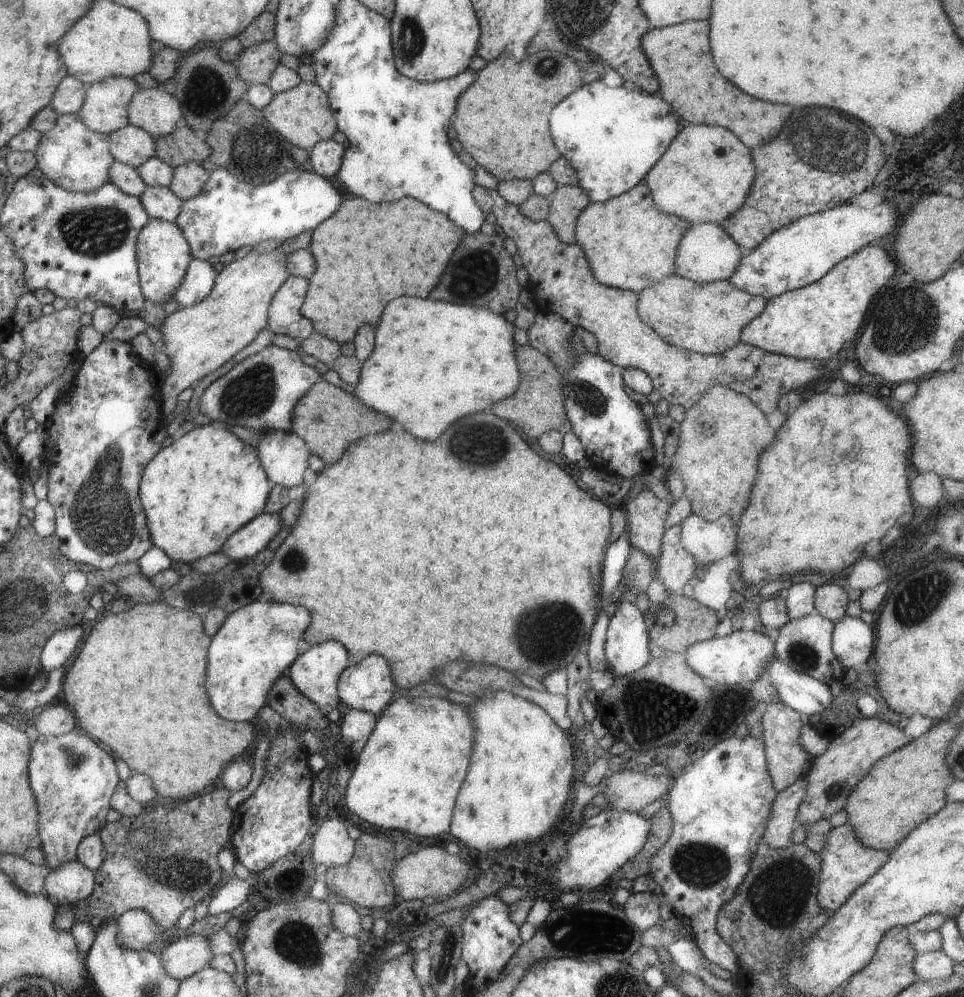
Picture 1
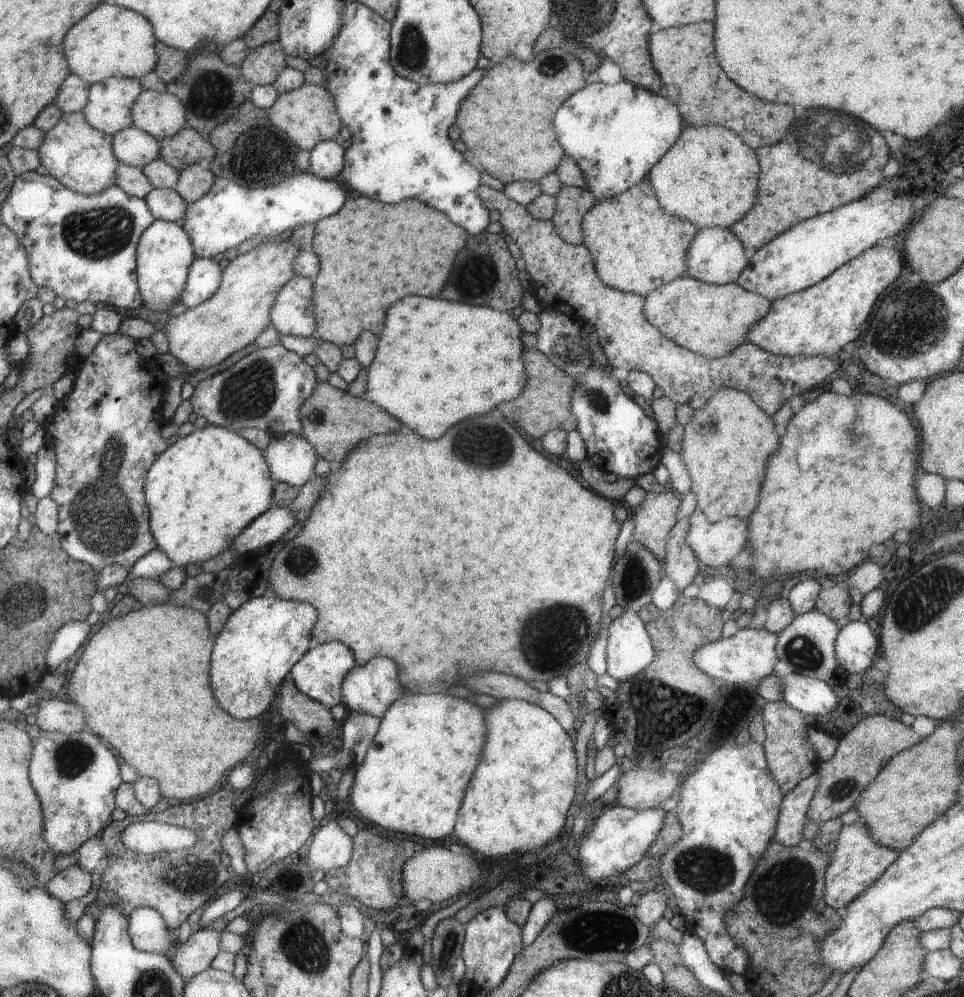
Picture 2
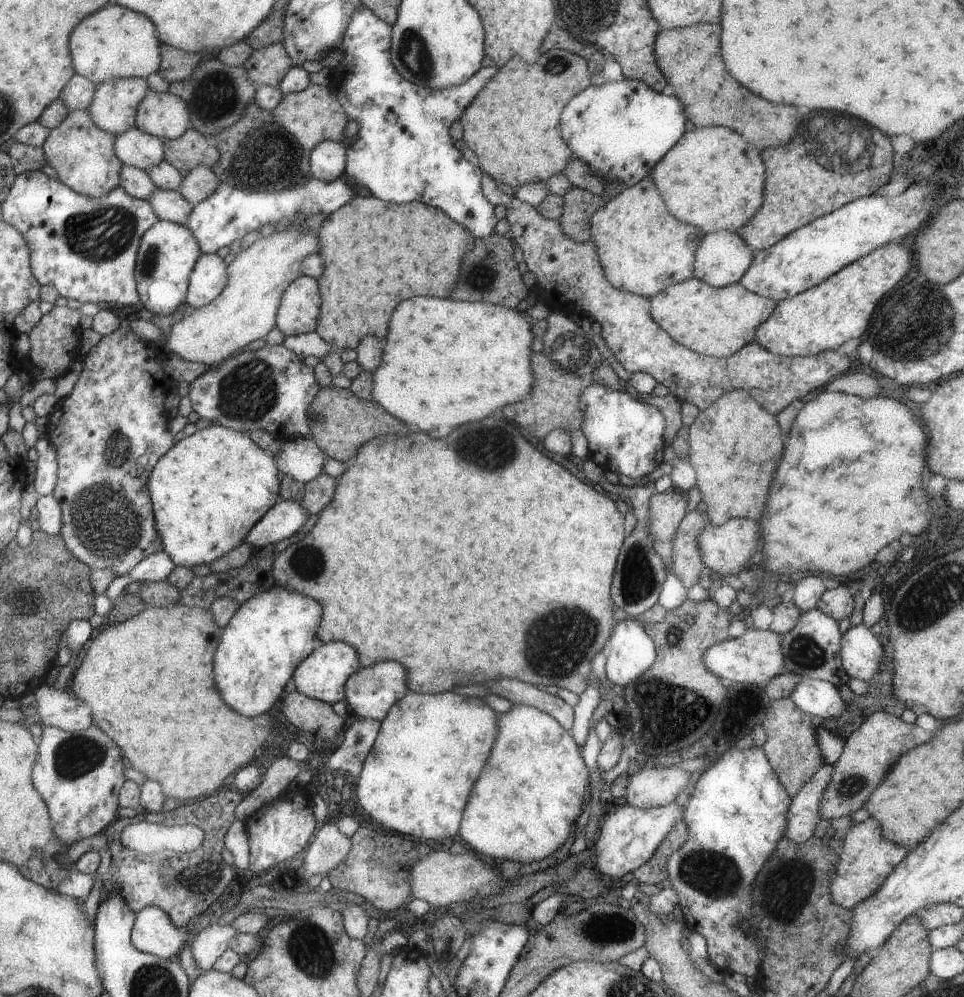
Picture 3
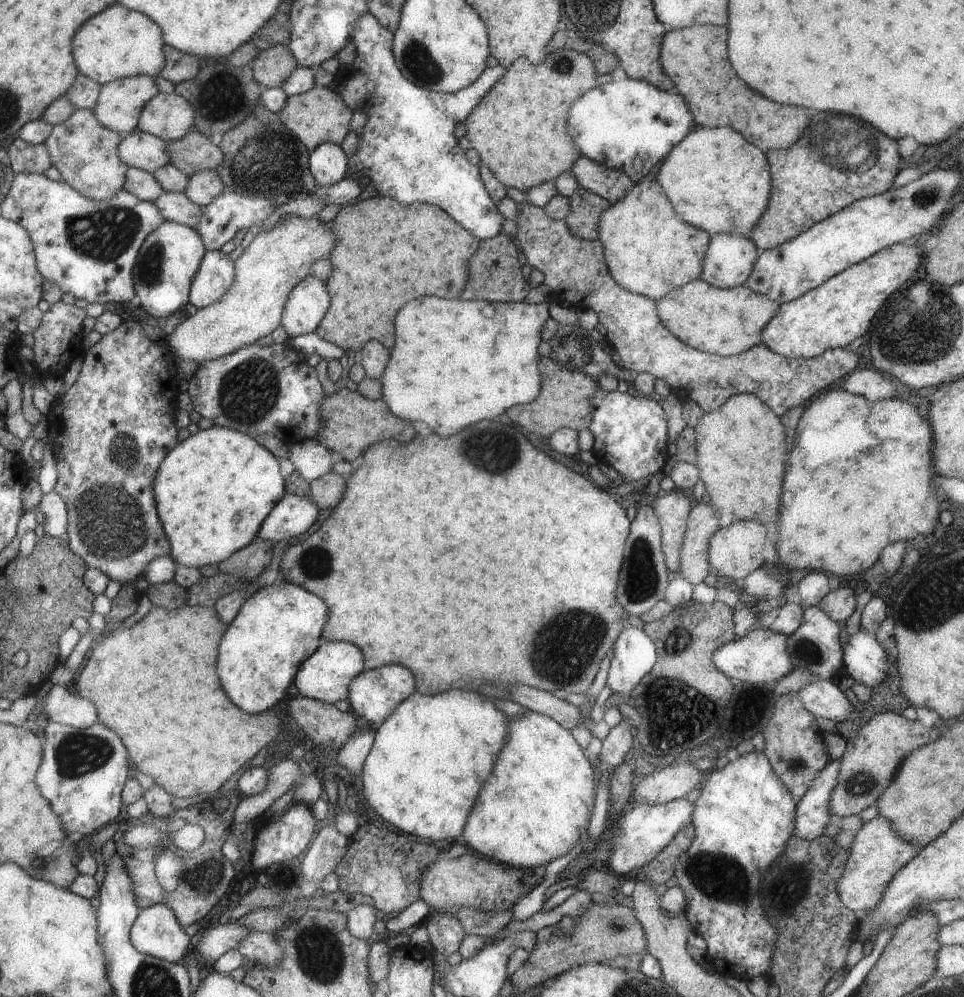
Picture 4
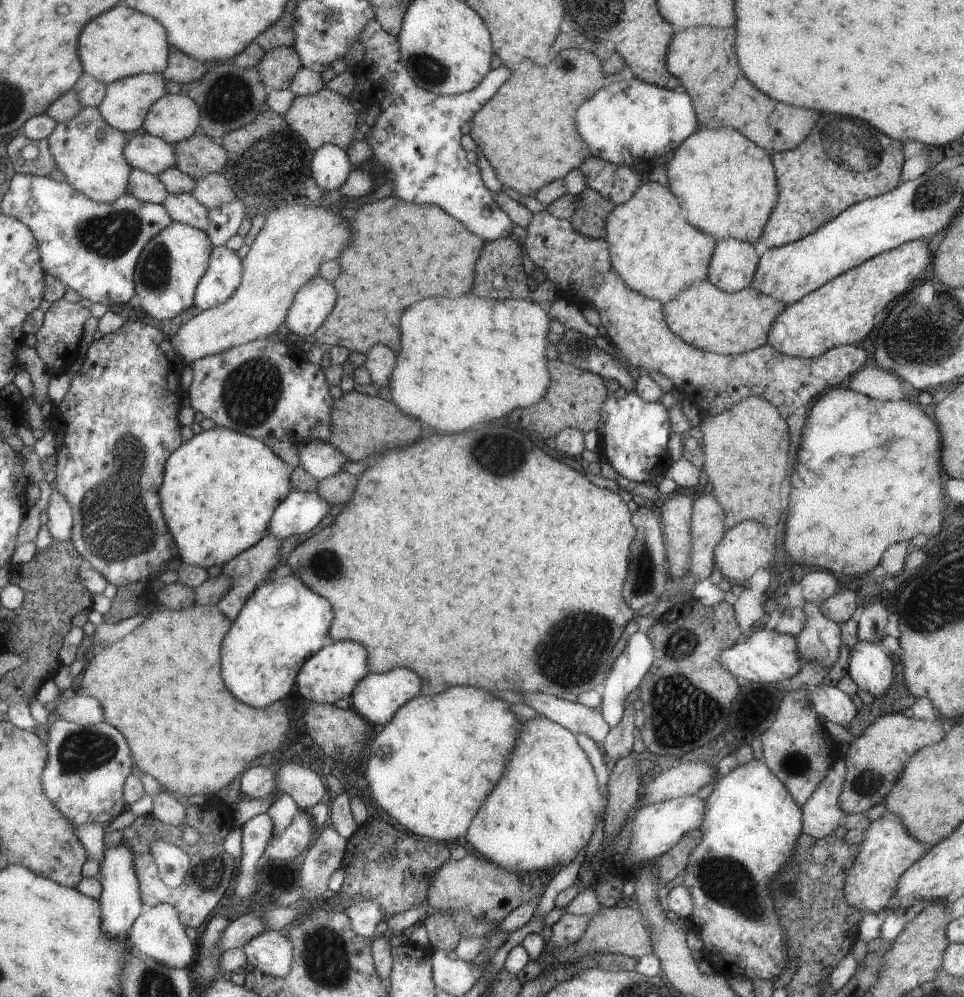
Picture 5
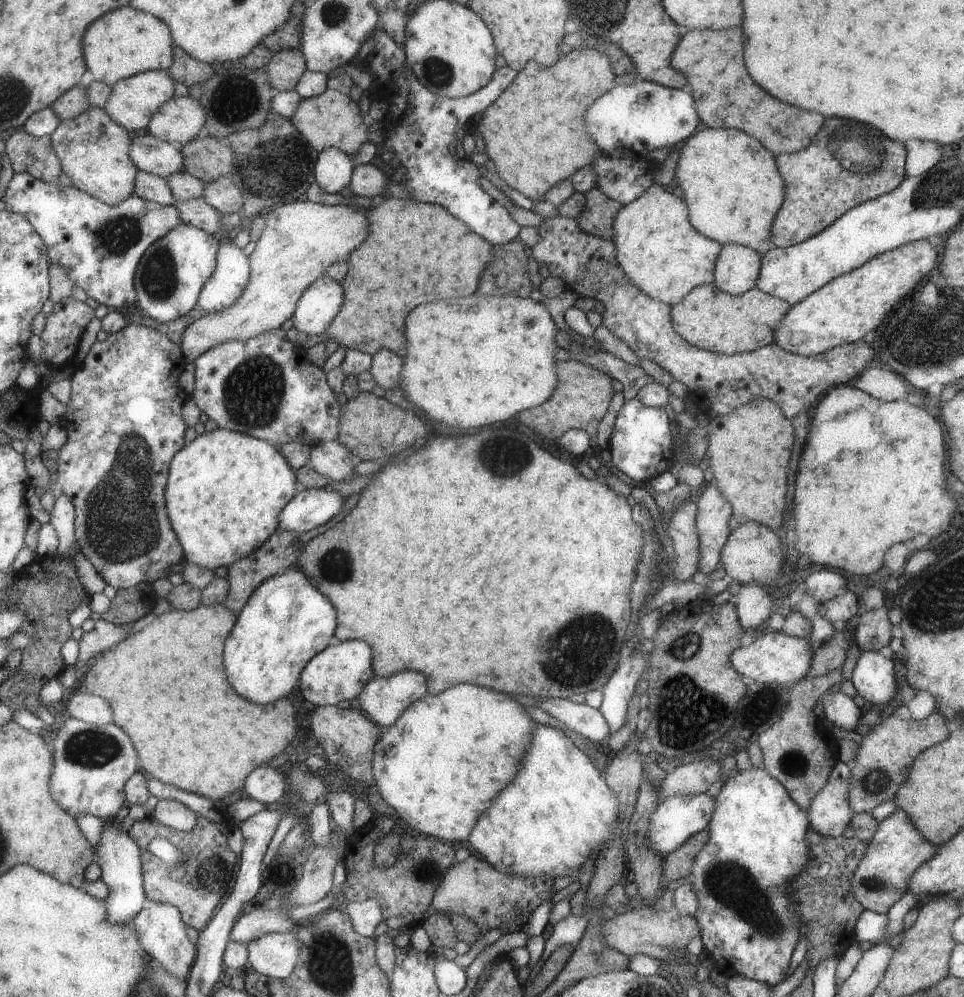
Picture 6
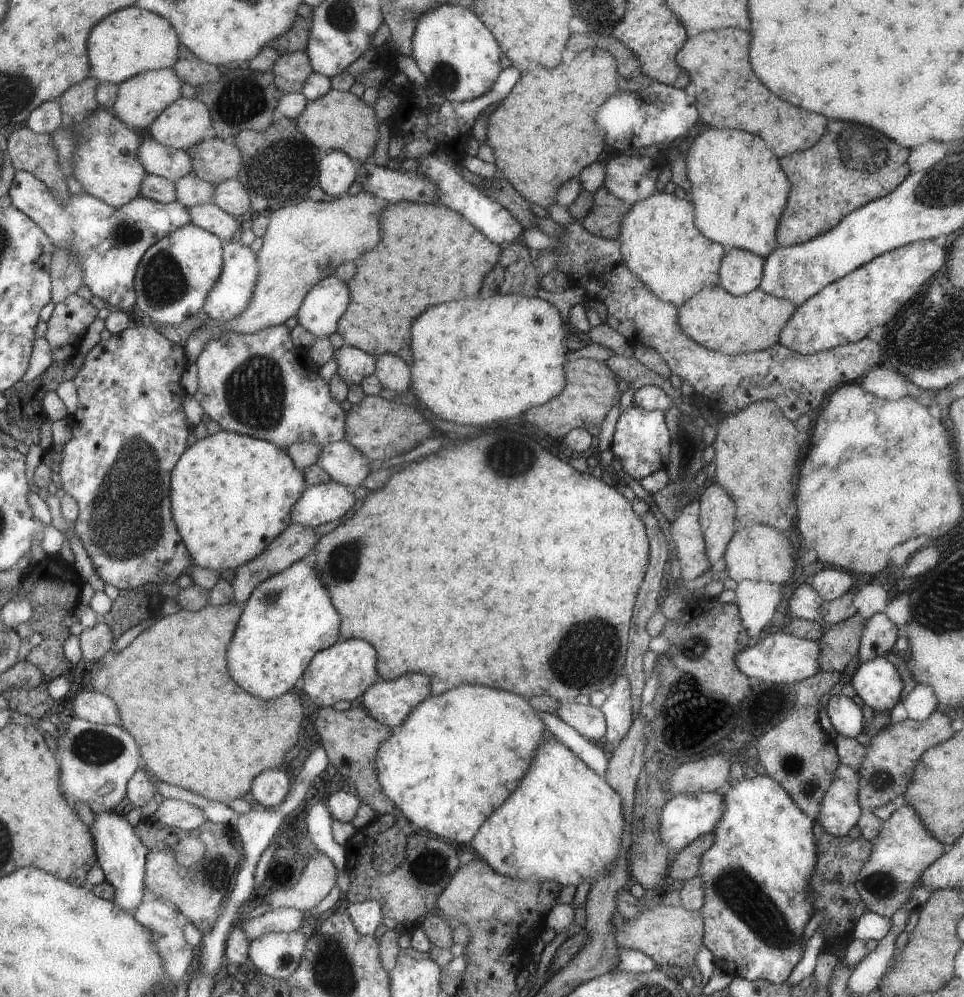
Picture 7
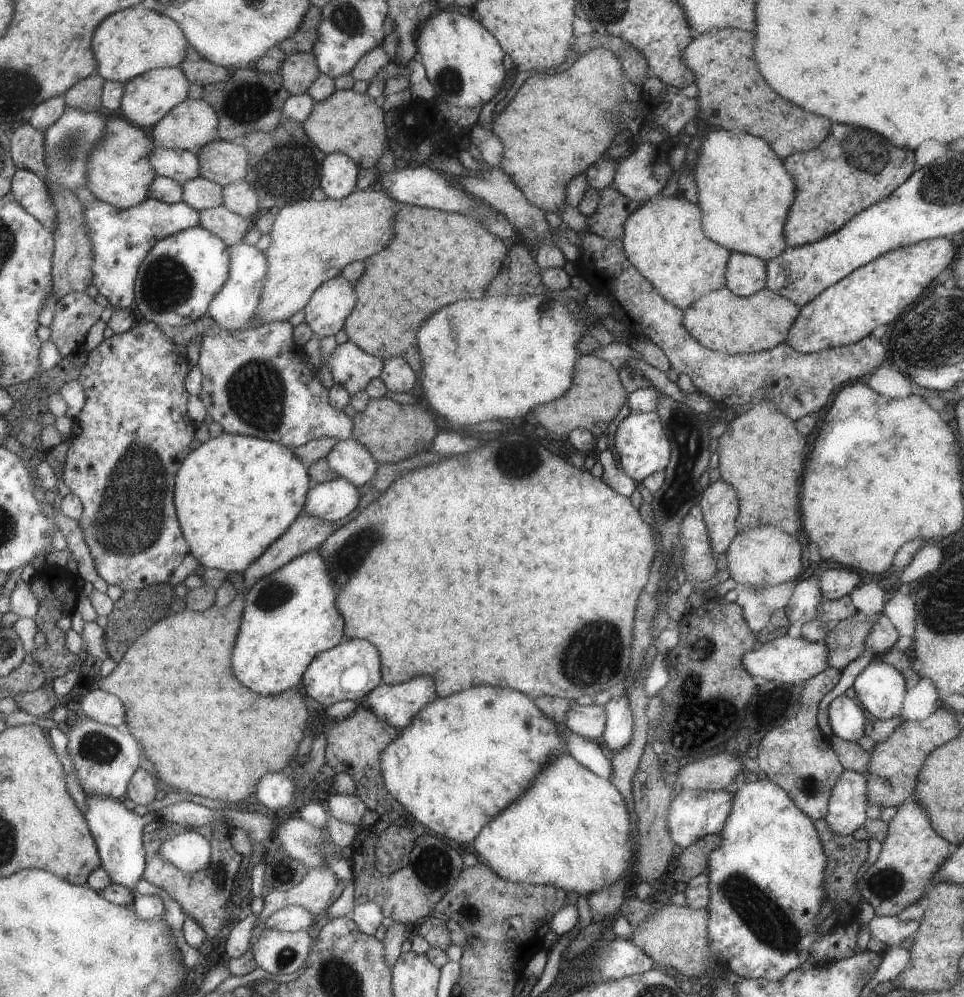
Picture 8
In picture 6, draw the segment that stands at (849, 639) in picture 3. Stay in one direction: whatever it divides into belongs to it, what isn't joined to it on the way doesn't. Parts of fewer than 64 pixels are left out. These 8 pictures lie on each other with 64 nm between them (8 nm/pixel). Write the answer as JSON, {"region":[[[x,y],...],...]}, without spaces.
{"region":[[[861,650],[851,679],[858,695],[872,705],[886,704],[897,696],[900,682],[894,678],[892,659],[874,654],[874,650]]]}

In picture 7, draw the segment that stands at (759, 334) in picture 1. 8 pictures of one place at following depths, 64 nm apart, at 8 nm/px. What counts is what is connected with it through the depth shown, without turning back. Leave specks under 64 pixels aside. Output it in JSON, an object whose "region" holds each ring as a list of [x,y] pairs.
{"region":[[[934,239],[914,242],[886,252],[856,268],[842,279],[822,288],[818,295],[797,306],[781,332],[779,344],[802,355],[810,355],[864,339],[874,326],[886,326],[898,308],[912,300],[922,286],[946,262],[946,250]]]}

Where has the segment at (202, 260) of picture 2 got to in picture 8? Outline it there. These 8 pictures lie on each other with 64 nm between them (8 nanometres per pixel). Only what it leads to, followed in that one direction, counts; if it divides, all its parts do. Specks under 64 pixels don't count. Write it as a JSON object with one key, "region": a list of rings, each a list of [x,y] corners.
{"region":[[[244,242],[229,246],[229,257],[232,258],[232,263],[229,265],[229,280],[226,280],[221,292],[214,296],[208,315],[221,328],[246,331],[252,329],[250,324],[253,323],[257,308],[260,306],[262,288],[269,271],[269,262],[266,261],[265,252]]]}

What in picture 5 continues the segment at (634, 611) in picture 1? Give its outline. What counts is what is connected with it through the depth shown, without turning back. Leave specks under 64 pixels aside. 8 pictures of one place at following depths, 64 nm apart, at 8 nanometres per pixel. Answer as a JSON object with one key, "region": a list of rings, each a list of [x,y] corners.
{"region":[[[639,631],[634,633],[628,639],[622,653],[614,662],[614,665],[611,666],[607,678],[603,681],[604,693],[601,714],[611,728],[622,721],[626,702],[628,702],[627,697],[632,693],[632,690],[638,690],[644,676],[652,668],[652,662],[654,662],[654,646],[652,642],[648,639],[647,634],[642,634]]]}

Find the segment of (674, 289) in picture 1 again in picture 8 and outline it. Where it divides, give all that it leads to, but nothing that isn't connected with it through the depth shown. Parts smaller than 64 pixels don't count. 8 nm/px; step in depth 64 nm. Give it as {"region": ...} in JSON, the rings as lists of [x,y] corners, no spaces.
{"region":[[[725,287],[708,292],[684,312],[685,328],[699,344],[715,352],[734,355],[763,352],[785,343],[801,307],[772,290],[763,289],[754,295],[740,297]]]}

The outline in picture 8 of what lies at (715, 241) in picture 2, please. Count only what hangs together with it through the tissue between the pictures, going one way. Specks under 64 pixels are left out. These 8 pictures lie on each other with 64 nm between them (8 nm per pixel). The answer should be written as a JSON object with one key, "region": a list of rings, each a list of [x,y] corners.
{"region":[[[734,252],[729,257],[726,288],[737,296],[751,296],[765,289],[768,283],[768,265],[750,254]]]}

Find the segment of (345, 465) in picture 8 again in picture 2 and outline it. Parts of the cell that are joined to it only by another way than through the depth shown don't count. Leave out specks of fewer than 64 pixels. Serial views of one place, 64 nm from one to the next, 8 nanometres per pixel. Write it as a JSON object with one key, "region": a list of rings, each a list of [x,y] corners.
{"region":[[[292,433],[272,436],[264,453],[273,478],[295,487],[308,482],[319,457],[306,437]]]}

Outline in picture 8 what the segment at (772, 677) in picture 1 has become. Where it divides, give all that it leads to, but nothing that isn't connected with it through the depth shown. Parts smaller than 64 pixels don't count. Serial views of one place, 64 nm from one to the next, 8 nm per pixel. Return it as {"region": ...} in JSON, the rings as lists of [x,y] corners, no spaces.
{"region":[[[841,695],[834,698],[828,708],[833,734],[848,742],[858,743],[866,730],[866,716],[860,703],[856,704],[848,696]]]}

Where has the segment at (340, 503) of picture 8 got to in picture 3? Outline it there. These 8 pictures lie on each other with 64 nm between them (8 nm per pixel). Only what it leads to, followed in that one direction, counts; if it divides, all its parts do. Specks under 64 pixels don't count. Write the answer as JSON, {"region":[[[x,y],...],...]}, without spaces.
{"region":[[[282,499],[257,522],[245,541],[256,549],[280,542],[295,535],[309,516],[300,501]]]}

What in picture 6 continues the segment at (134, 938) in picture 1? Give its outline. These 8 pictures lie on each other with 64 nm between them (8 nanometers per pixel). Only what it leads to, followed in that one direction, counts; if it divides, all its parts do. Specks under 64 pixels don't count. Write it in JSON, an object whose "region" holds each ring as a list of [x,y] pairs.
{"region":[[[149,902],[141,912],[134,916],[129,925],[140,937],[141,946],[148,957],[161,965],[166,972],[178,976],[180,980],[185,981],[189,978],[190,970],[195,964],[197,948],[188,938],[187,927],[183,925],[180,910],[176,906]]]}

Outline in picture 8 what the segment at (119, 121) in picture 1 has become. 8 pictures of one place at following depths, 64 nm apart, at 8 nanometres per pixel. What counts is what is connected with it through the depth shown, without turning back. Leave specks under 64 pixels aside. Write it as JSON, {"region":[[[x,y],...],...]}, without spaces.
{"region":[[[162,67],[144,72],[137,79],[126,83],[125,96],[122,96],[122,109],[119,116],[139,127],[154,127],[154,124],[165,119],[175,107],[178,107],[182,100],[188,99],[188,86],[190,85],[185,73],[178,67]]]}

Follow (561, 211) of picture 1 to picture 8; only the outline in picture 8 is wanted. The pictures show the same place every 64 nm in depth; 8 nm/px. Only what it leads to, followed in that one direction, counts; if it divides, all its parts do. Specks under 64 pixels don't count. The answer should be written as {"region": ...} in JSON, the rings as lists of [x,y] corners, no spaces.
{"region":[[[610,185],[600,193],[596,212],[586,218],[591,233],[598,237],[617,240],[624,236],[624,222],[634,210],[644,206],[644,201],[634,202],[622,196],[614,186]]]}

